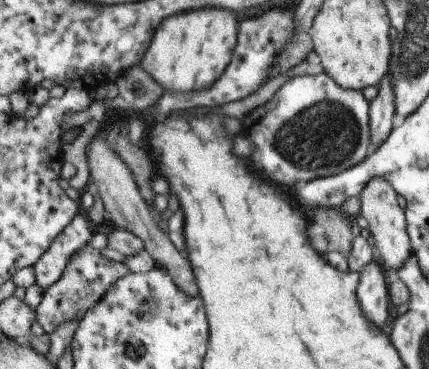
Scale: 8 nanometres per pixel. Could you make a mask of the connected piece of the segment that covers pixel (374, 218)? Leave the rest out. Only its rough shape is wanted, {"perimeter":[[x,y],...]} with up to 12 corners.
{"perimeter":[[371,176],[358,193],[376,259],[396,270],[410,253],[397,192]]}

